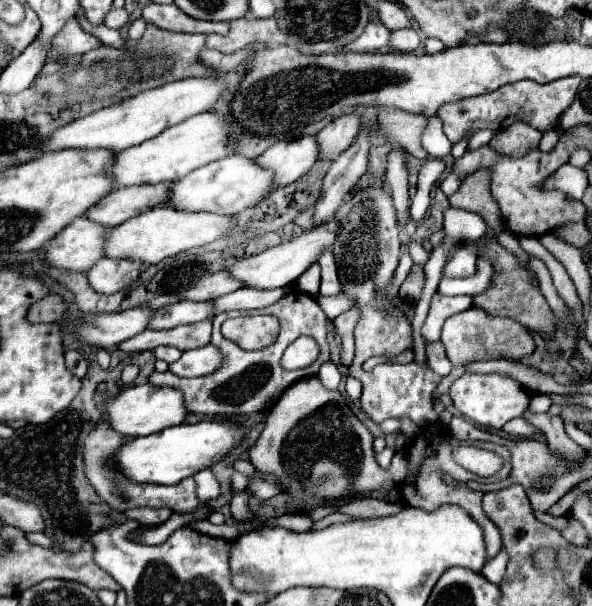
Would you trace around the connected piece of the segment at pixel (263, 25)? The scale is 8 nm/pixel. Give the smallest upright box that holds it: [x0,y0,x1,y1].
[207,18,287,54]

